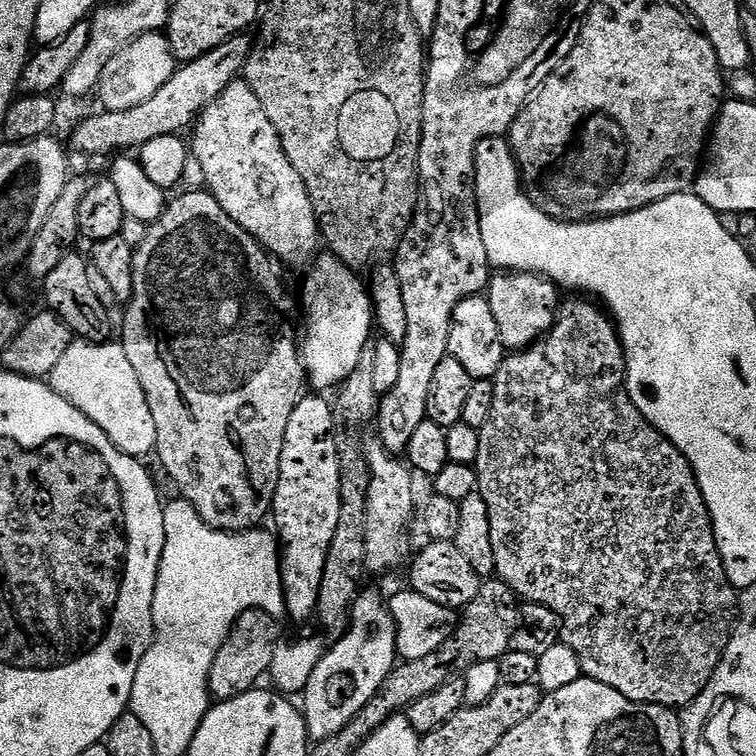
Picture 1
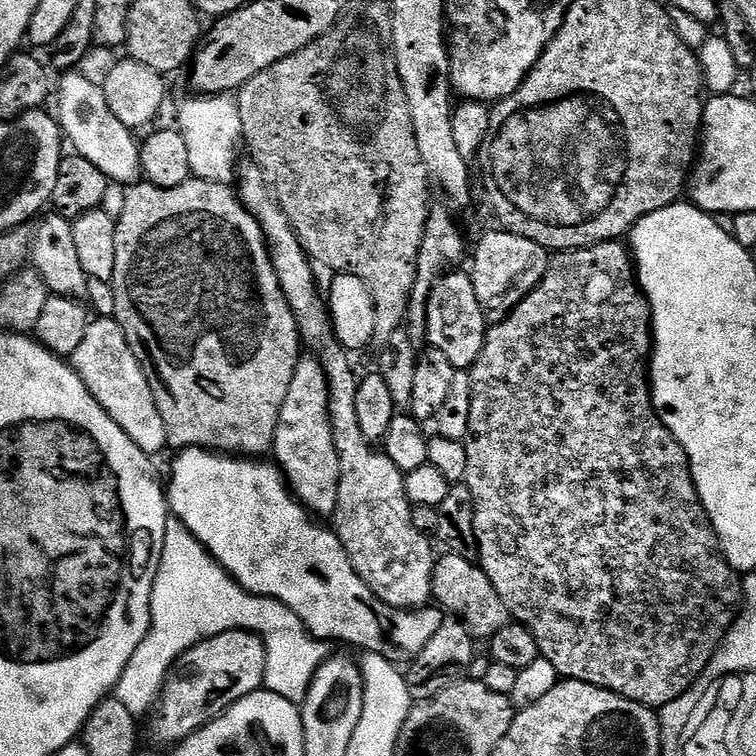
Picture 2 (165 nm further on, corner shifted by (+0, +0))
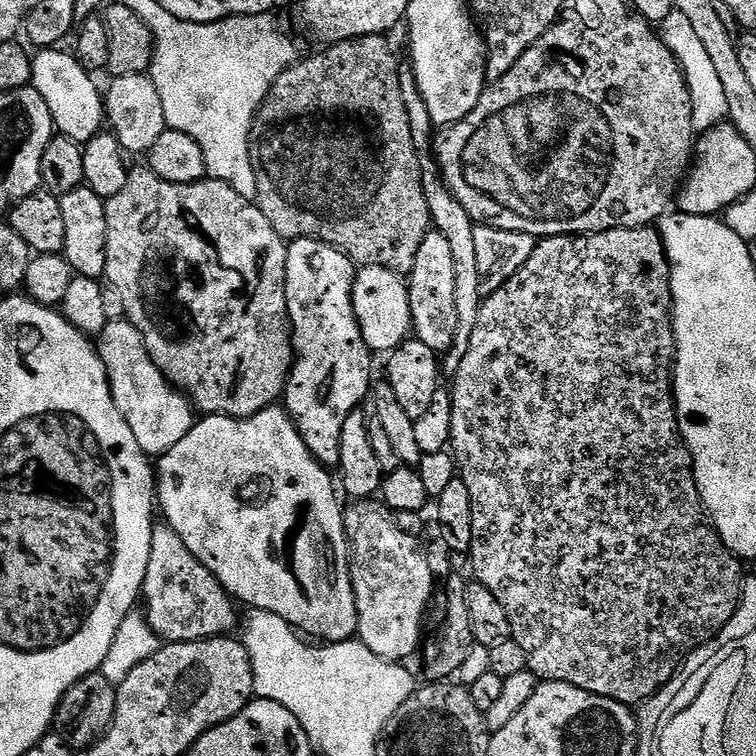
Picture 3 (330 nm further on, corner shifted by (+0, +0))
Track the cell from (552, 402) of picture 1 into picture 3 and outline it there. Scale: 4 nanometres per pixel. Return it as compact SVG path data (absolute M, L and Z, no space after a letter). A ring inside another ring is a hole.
M655 227L647 228L615 228L605 232L593 232L574 236L549 236L541 239L536 245L534 254L526 258L526 266L510 278L494 294L483 297L478 322L474 326L474 334L470 334L470 346L466 350L466 358L458 366L454 373L453 384L450 384L452 393L452 442L451 451L454 453L455 463L458 465L459 479L466 482L466 490L470 490L470 502L474 510L474 538L472 539L472 568L476 571L475 579L498 602L502 602L502 610L506 610L506 618L510 618L512 627L511 639L526 650L526 662L528 671L534 673L541 681L557 680L566 682L570 686L578 686L590 694L605 696L611 700L617 700L620 704L629 706L643 705L644 701L652 697L655 692L666 687L672 677L680 671L685 660L691 652L709 644L734 618L736 607L740 605L742 585L746 579L743 572L742 561L735 556L722 542L722 538L716 533L716 527L707 512L704 511L704 503L698 494L696 479L692 473L692 455L688 453L688 447L680 436L680 427L676 421L676 398L674 395L674 372L676 363L676 335L672 329L672 267L668 264L668 255L664 249L664 240Z

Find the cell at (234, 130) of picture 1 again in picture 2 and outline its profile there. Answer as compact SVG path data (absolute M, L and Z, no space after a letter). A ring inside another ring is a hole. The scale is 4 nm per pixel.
M245 162L239 165L238 184L239 180L238 199L264 231L282 294L286 294L286 302L300 331L301 345L312 351L309 353L326 374L328 417L340 463L338 502L330 517L331 527L342 542L354 570L381 602L403 610L423 608L432 600L433 541L414 526L414 505L406 498L405 473L400 472L388 455L362 434L362 426L358 426L354 406L360 380L352 365L353 357L338 342L325 297L316 289L317 269L277 202L267 176L258 165Z

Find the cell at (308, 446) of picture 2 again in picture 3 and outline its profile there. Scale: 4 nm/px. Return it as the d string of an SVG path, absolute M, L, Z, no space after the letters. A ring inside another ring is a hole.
M307 236L301 240L291 241L288 244L288 257L286 258L286 302L288 303L288 323L292 326L294 359L292 370L288 373L288 384L284 387L282 407L287 412L288 417L295 422L298 434L302 438L302 442L306 442L310 454L319 464L323 464L329 470L335 469L340 463L340 439L342 438L342 426L346 426L346 418L350 418L350 414L361 407L360 403L363 400L367 401L369 399L370 389L374 384L374 379L372 380L372 360L374 360L374 354L368 349L366 342L362 338L362 330L358 326L358 318L354 314L354 304L352 302L352 290L356 281L357 271L357 265L353 264L346 254L342 254L342 250L338 250L321 240L315 240Z

